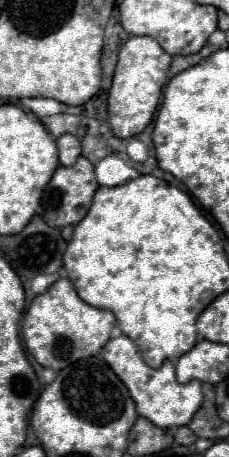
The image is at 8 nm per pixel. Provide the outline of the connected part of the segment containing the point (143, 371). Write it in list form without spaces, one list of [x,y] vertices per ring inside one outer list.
[[[124,334],[108,340],[108,344],[102,348],[102,358],[118,374],[118,378],[126,384],[132,400],[136,402],[138,416],[148,418],[154,426],[160,426],[160,428],[186,426],[196,414],[196,410],[202,406],[202,384],[198,380],[180,384],[176,380],[176,370],[170,360],[166,360],[158,370],[146,366],[134,342]]]

